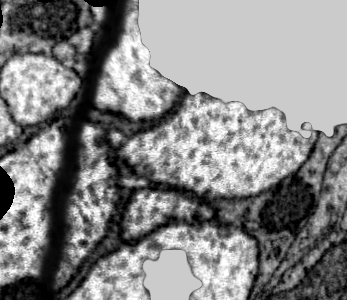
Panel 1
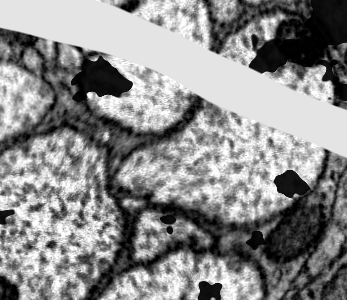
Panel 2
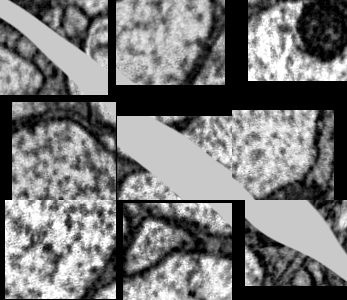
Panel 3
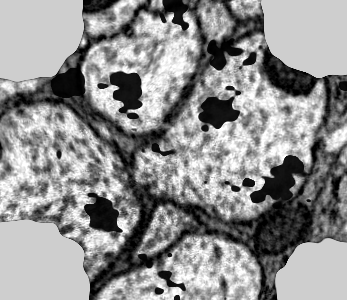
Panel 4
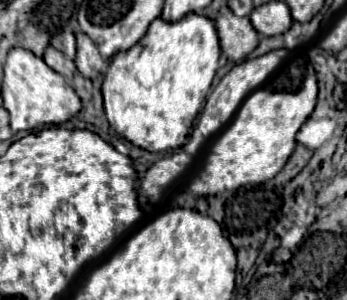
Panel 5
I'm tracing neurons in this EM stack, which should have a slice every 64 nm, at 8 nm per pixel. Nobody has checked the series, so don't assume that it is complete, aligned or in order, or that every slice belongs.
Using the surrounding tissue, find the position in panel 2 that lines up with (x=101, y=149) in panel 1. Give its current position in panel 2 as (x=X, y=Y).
(x=106, y=173)

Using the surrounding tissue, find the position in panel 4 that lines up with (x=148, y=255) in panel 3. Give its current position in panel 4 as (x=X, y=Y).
(x=165, y=238)

